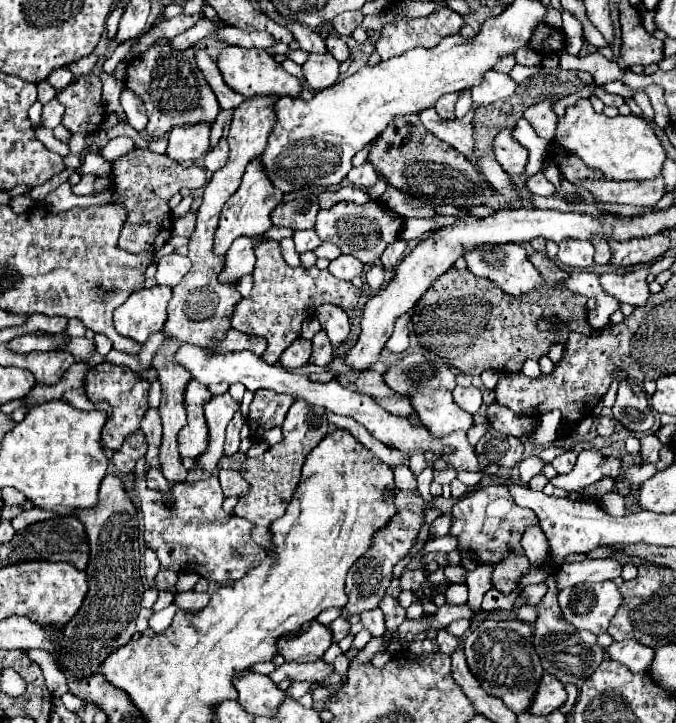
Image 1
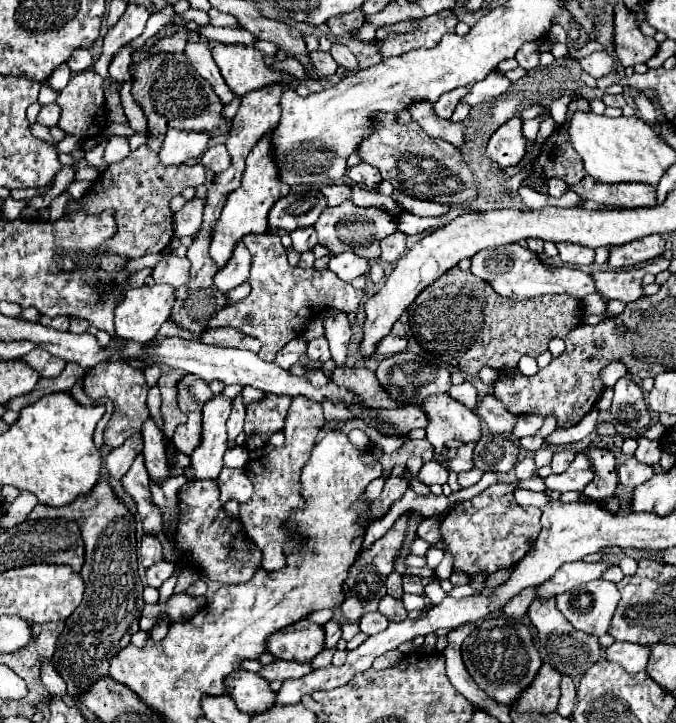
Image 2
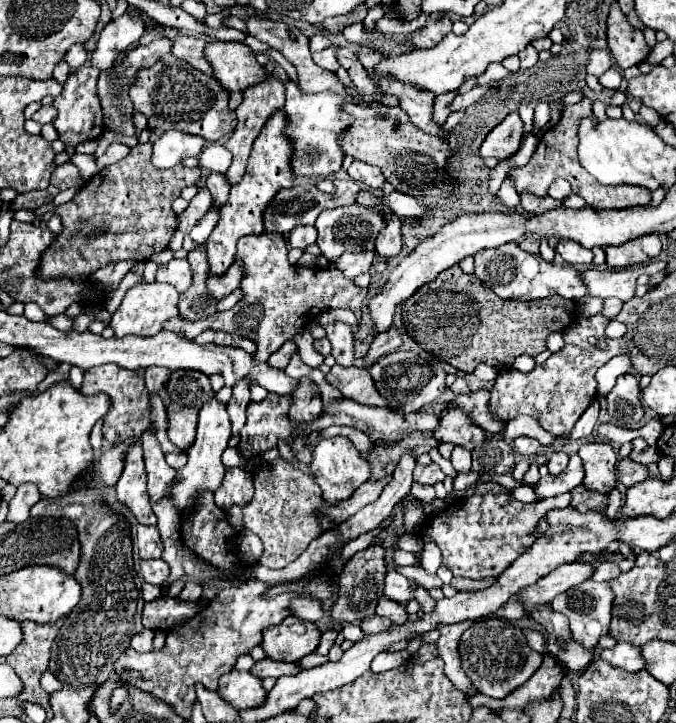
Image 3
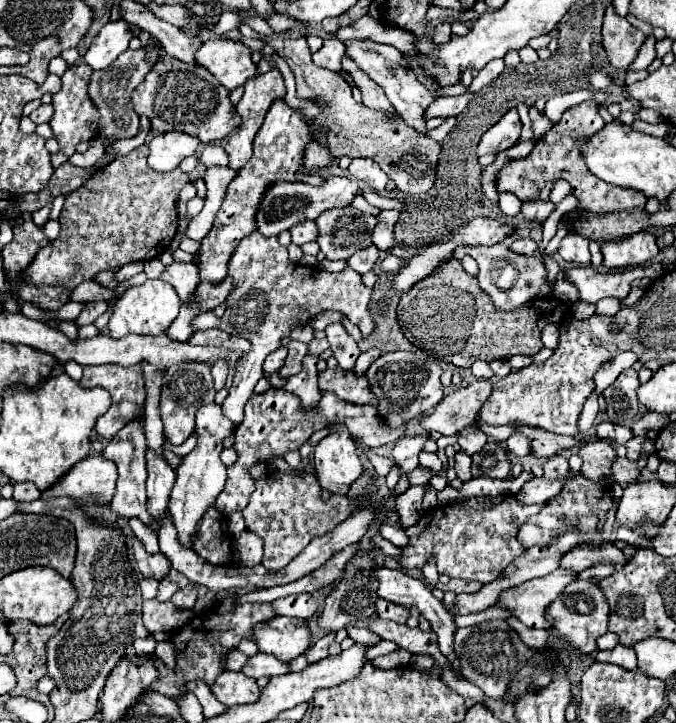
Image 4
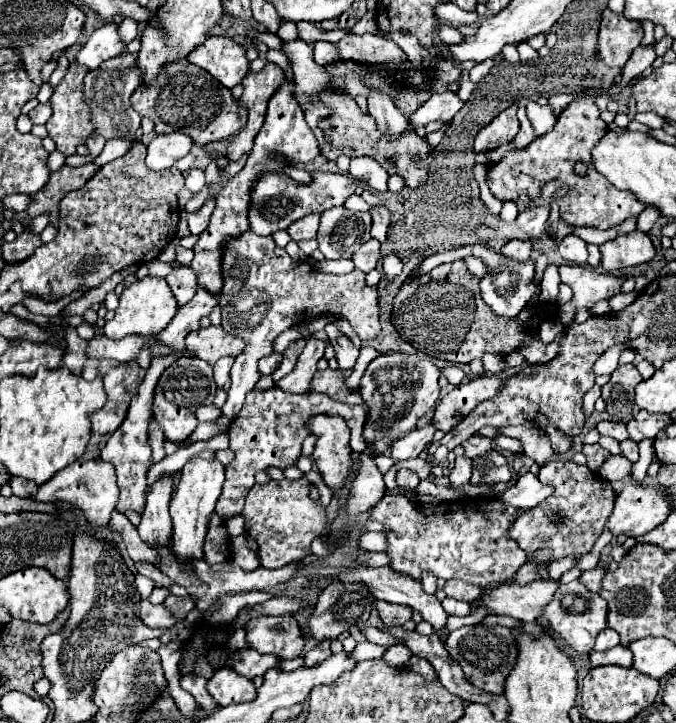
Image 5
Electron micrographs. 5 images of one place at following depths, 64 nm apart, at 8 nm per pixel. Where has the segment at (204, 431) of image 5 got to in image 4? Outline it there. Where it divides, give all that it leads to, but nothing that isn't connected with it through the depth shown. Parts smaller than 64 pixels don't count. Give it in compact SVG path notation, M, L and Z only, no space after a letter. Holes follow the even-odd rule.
M194 432L183 444L175 446L170 442L164 442L164 450L171 450L177 456L186 456L189 454L197 444L197 434Z

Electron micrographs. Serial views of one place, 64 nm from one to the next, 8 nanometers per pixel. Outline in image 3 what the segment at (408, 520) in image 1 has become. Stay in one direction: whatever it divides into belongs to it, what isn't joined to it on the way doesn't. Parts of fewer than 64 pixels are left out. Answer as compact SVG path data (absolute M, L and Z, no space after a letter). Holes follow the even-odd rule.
M370 546L362 552L356 552L346 564L338 578L338 598L330 608L330 618L336 624L360 624L364 618L374 616L376 604L382 598L382 586L384 586L384 548L382 546Z

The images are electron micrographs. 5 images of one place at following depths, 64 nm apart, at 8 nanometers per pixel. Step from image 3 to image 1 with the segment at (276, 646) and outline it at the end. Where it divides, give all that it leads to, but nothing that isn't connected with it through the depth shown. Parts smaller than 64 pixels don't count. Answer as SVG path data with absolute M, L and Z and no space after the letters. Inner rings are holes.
M308 622L298 634L290 638L278 638L278 654L288 662L316 662L330 648L332 634L326 626Z

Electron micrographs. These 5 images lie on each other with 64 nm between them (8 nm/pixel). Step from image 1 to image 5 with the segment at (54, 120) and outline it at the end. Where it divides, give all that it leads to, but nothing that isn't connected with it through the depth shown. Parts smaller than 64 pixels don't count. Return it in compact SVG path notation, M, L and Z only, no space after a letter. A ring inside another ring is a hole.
M38 104L34 110L30 110L28 116L30 116L32 124L44 124L50 118L50 114L52 114L52 110L48 104Z

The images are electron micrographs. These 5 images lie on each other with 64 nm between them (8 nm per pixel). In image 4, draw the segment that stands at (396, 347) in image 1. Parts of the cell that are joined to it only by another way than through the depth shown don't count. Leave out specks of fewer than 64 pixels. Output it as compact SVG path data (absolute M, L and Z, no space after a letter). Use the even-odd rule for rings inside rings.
M370 348L370 350L366 350L366 352L362 352L360 356L358 356L358 362L356 362L356 366L354 366L354 374L366 374L366 370L370 368L370 364L376 360L380 356L380 350L378 348Z

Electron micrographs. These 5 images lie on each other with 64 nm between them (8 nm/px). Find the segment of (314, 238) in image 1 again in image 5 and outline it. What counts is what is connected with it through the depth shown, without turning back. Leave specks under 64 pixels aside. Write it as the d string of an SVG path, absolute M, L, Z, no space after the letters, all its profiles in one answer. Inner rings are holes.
M308 214L306 218L300 218L298 222L290 224L290 226L288 226L288 234L290 234L292 240L296 240L296 242L316 238L318 222L320 222L320 214Z

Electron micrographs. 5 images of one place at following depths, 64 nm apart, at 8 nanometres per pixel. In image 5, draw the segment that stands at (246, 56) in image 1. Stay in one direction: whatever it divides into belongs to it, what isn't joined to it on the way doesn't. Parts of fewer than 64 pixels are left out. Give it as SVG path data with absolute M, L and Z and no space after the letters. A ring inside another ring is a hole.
M208 36L206 44L196 46L186 60L190 64L202 66L226 88L234 88L248 74L244 46L228 36Z

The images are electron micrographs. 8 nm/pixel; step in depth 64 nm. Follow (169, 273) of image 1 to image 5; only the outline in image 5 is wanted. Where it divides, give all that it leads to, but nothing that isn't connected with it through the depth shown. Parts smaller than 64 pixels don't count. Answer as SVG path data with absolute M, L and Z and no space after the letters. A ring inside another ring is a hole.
M190 266L176 268L172 274L166 276L166 282L172 288L178 306L184 306L186 302L190 302L190 298L194 298L196 288L198 288L198 280L194 272L190 270Z

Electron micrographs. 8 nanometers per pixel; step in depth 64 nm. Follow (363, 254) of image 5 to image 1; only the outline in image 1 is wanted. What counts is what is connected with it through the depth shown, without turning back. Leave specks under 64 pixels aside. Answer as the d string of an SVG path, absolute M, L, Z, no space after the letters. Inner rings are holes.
M340 254L338 258L330 260L330 266L328 270L340 278L340 280L352 280L354 276L362 276L364 270L366 270L366 264L362 264L360 260L356 260L354 256L350 254Z

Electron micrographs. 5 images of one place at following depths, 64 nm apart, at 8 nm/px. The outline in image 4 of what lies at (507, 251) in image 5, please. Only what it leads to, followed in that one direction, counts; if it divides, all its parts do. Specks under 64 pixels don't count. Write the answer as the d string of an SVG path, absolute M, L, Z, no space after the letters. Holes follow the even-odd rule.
M518 238L514 240L510 246L508 246L512 252L516 254L524 254L524 256L530 256L536 252L536 242L530 240L530 238Z

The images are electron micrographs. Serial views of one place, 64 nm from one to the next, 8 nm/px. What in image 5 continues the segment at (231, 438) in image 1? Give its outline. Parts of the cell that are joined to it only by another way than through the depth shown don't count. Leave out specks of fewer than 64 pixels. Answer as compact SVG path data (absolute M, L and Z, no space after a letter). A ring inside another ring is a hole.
M246 230L238 238L230 238L222 246L222 328L246 342L246 348L232 366L228 400L222 412L234 418L244 402L244 396L254 390L258 382L258 360L272 354L274 338L294 324L304 324L312 316L332 314L346 318L360 340L374 340L380 334L380 308L378 308L378 288L368 286L362 270L352 270L350 274L336 276L314 270L308 262L292 260L284 248L278 248L272 236L258 236Z

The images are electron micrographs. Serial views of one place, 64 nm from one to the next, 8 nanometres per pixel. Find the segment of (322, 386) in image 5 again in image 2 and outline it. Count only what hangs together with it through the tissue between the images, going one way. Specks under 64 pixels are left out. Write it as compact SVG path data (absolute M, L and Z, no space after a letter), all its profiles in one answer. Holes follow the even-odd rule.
M336 366L330 376L330 382L350 390L352 394L358 394L358 398L362 398L362 402L366 402L366 406L370 406L370 408L400 406L396 400L392 400L384 392L384 388L378 384L374 372L368 368L346 368L346 366L340 368L340 366Z

